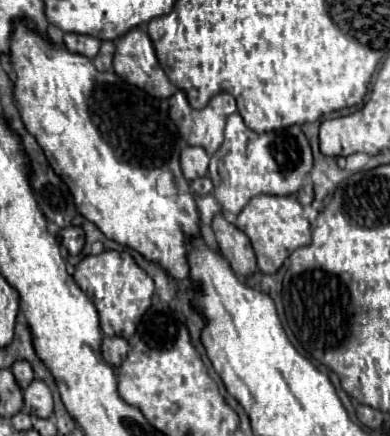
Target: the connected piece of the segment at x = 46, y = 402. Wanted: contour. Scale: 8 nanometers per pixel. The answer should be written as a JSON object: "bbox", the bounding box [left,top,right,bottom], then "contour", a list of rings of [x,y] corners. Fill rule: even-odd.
{"bbox":[23,379,53,417],"contour":[[[33,379],[33,383],[23,391],[25,407],[23,411],[33,417],[51,417],[53,415],[53,397],[49,387],[41,379]]]}

